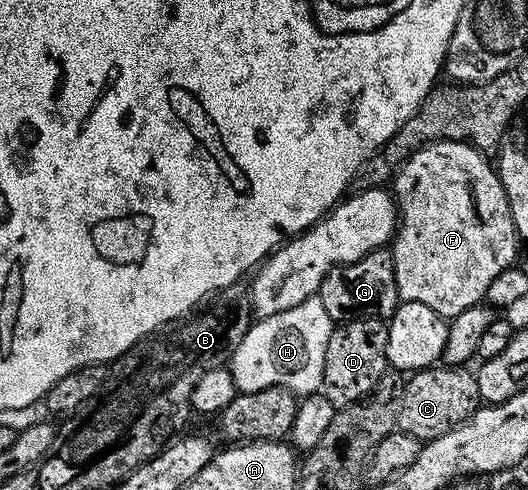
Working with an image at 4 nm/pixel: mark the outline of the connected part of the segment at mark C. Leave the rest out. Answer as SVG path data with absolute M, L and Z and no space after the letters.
M436 364L412 372L411 377L402 382L399 394L398 432L413 435L421 443L426 443L445 435L466 421L480 408L481 398L477 379L472 370L458 365Z

